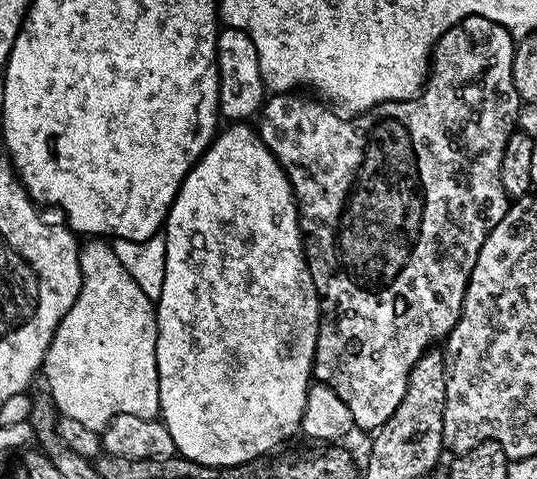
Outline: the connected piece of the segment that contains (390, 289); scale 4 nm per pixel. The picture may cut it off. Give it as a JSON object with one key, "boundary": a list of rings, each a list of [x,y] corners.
{"boundary":[[[470,16],[454,24],[435,43],[435,50],[429,61],[430,75],[425,81],[425,87],[418,96],[413,96],[410,100],[386,100],[354,118],[347,118],[351,120],[342,120],[338,111],[332,110],[318,99],[315,101],[307,96],[299,96],[303,94],[272,95],[261,109],[257,131],[291,183],[295,204],[299,207],[299,223],[303,229],[307,264],[311,267],[313,282],[319,291],[321,315],[313,376],[318,383],[329,386],[333,394],[337,394],[337,398],[341,398],[341,402],[349,406],[355,428],[364,428],[368,434],[389,422],[393,410],[401,406],[401,398],[405,398],[407,393],[409,374],[423,353],[434,345],[431,343],[434,340],[446,341],[451,335],[463,309],[467,283],[473,274],[477,254],[481,254],[481,246],[485,246],[485,238],[489,238],[493,226],[497,226],[497,222],[501,222],[501,218],[505,218],[507,213],[509,197],[501,186],[501,154],[505,154],[505,142],[509,142],[512,132],[516,131],[521,103],[513,86],[513,54],[516,43],[516,37],[505,26],[489,18]]]}

